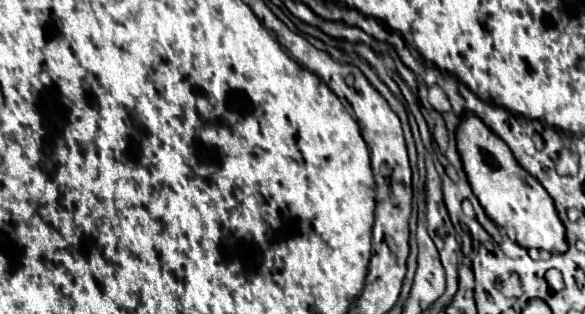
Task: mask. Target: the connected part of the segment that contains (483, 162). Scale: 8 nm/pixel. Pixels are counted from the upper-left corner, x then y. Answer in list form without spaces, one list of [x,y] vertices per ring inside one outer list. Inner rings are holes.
[[[469,116],[469,120],[461,120],[457,128],[457,148],[469,184],[483,210],[513,242],[527,250],[541,248],[551,254],[565,252],[565,228],[557,216],[551,196],[529,172],[517,164],[509,146],[499,136],[493,136],[493,132],[489,132],[481,120]]]

